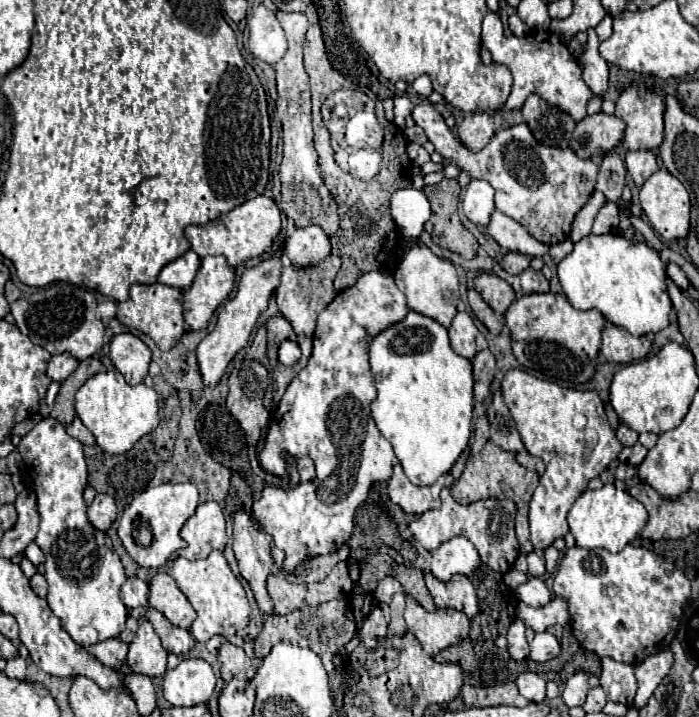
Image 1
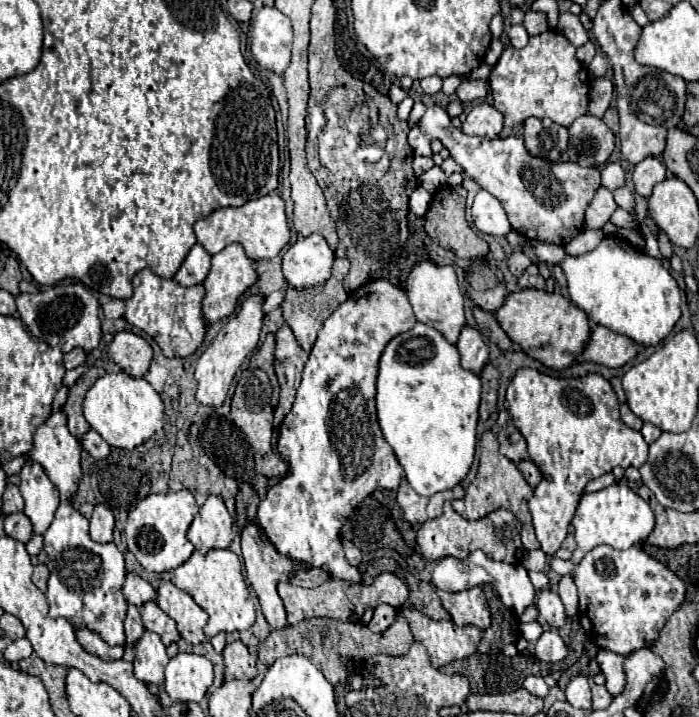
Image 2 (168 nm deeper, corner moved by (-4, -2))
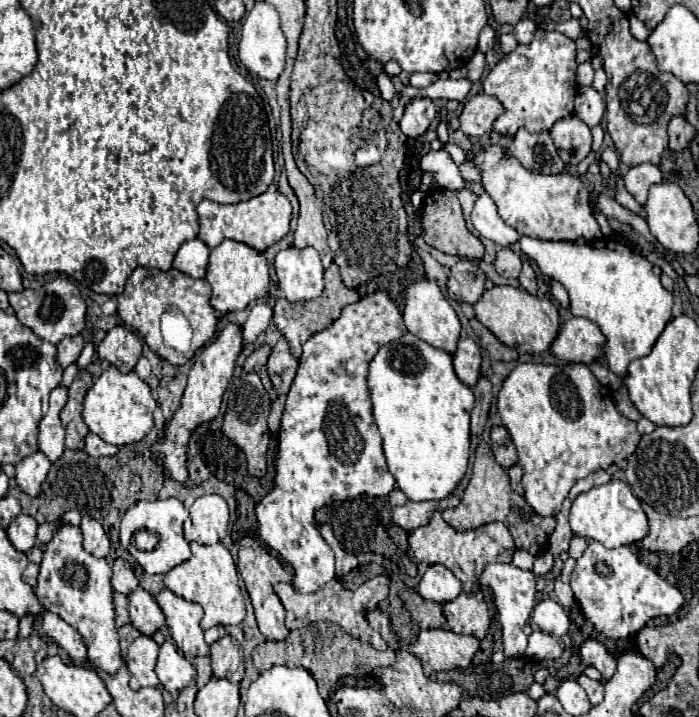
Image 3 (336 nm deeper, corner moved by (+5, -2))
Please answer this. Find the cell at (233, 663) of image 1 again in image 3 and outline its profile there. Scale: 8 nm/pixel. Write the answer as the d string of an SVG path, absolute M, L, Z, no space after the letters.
M224 635L216 643L212 643L210 649L212 649L214 677L240 683L240 679L244 677L244 659L238 641L230 635Z

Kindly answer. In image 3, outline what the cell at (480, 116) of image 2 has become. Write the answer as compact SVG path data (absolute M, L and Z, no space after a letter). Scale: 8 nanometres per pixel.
M478 93L466 101L460 115L460 129L464 135L480 137L492 131L492 123L504 113L502 103L486 93Z

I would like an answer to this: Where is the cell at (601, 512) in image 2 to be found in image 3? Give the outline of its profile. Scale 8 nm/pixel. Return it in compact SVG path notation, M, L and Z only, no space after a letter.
M612 479L600 487L594 487L586 493L578 495L578 499L572 503L572 511L570 511L570 529L584 539L594 539L594 541L600 541L604 547L614 549L620 545L640 541L648 533L648 521L646 521L646 513L644 513L642 505L634 497L630 485Z

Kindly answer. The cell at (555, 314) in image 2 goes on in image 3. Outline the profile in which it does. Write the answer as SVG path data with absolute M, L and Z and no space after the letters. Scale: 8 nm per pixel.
M494 285L492 289L486 289L474 305L476 319L488 327L504 345L516 347L524 353L542 353L548 351L548 343L556 337L556 331L560 329L560 315L556 305L550 299L538 299L530 295L522 287L512 285Z

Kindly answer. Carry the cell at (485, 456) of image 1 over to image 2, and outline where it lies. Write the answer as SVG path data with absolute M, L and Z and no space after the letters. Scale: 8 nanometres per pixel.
M485 431L483 437L481 437L481 457L479 457L479 471L477 471L477 477L471 481L471 485L467 487L465 491L465 497L463 499L455 499L453 501L453 509L469 519L469 521L475 521L475 519L481 519L485 515L489 515L491 511L495 509L509 509L517 515L517 519L523 523L523 547L525 549L539 549L539 543L535 539L535 533L533 533L533 525L531 525L531 515L529 515L529 509L527 509L527 501L531 497L533 489L531 485L527 483L527 479L521 475L521 471L515 467L513 461L509 461L507 457L503 457L499 453L499 443L497 443L497 437L493 431Z

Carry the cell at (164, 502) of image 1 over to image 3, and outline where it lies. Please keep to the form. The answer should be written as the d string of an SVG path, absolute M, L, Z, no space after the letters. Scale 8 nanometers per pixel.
M156 499L140 501L130 511L126 511L120 525L120 543L128 553L140 563L140 567L154 573L168 573L172 567L188 561L192 557L190 545L182 535L182 523L188 519L186 507L178 499Z

